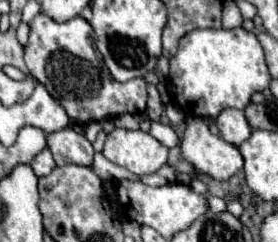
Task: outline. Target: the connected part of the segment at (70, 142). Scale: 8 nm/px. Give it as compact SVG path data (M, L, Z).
M72 127L48 135L48 149L52 151L54 161L58 165L74 163L74 165L92 167L92 159L94 159L92 143Z

